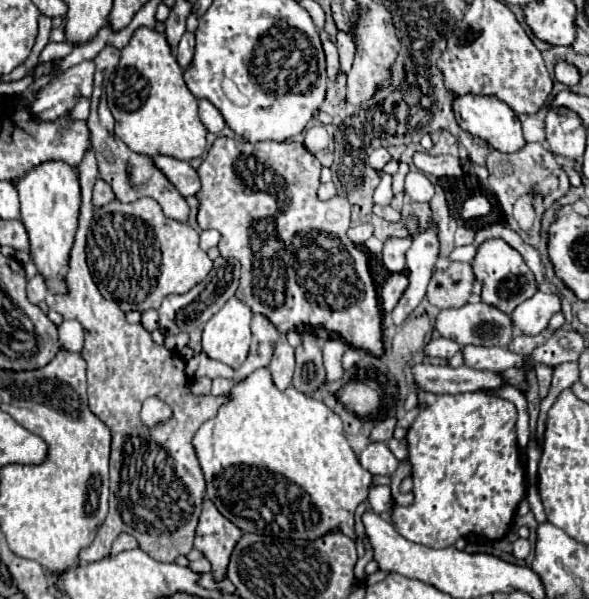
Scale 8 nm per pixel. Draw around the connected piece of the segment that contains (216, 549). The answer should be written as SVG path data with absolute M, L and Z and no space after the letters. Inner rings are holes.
M209 499L203 503L203 513L197 527L197 539L195 547L203 551L203 555L213 565L215 579L225 577L225 567L229 563L231 551L237 543L237 539L243 535L243 531L233 525L229 519L225 519Z

